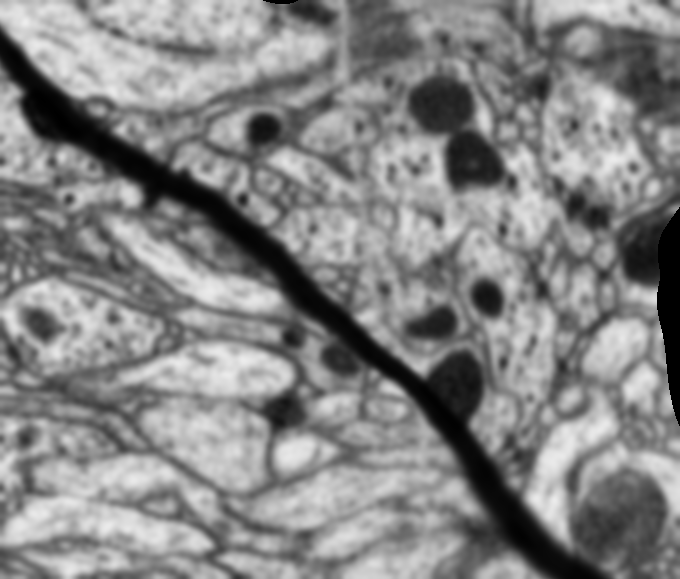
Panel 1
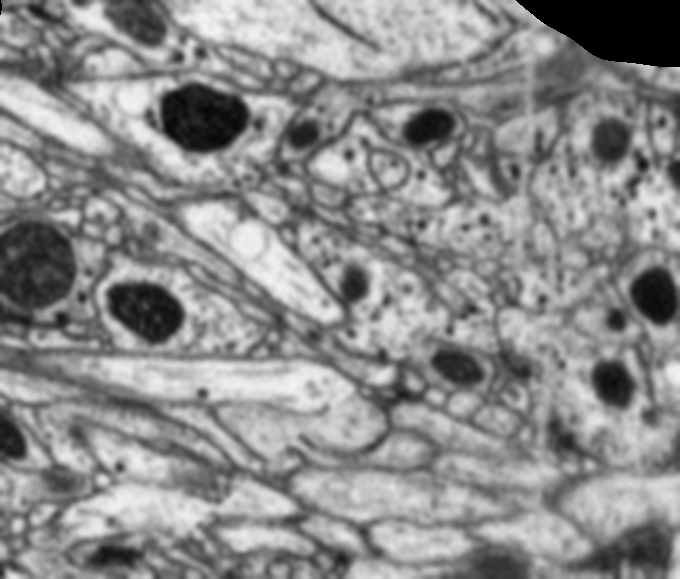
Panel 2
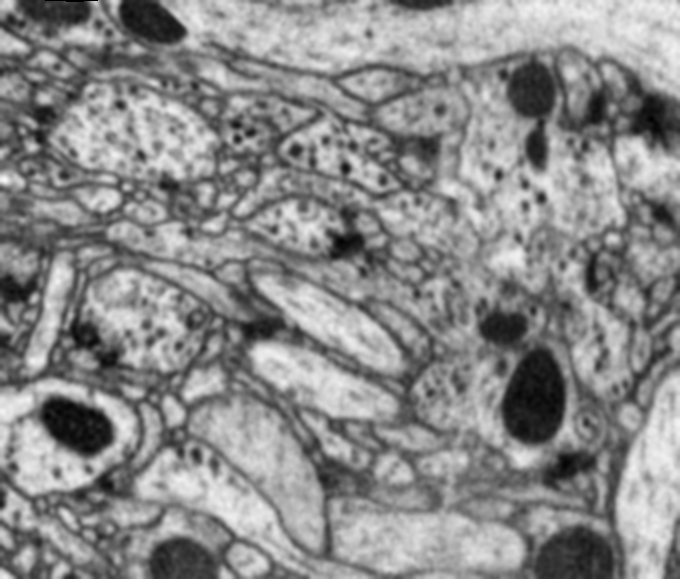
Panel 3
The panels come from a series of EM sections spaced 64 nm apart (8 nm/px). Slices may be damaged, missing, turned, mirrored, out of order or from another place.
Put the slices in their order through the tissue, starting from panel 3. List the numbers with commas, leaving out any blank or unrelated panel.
3, 1, 2

